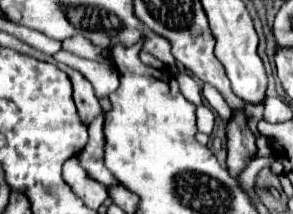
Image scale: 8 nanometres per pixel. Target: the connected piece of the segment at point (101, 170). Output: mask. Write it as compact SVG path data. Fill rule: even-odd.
M98 115L90 125L88 125L88 145L86 149L80 153L80 161L82 165L86 165L86 171L90 173L90 177L94 179L102 179L102 183L106 187L114 187L120 185L118 179L106 169L104 165L104 133L102 133L102 123L104 123L104 115Z

